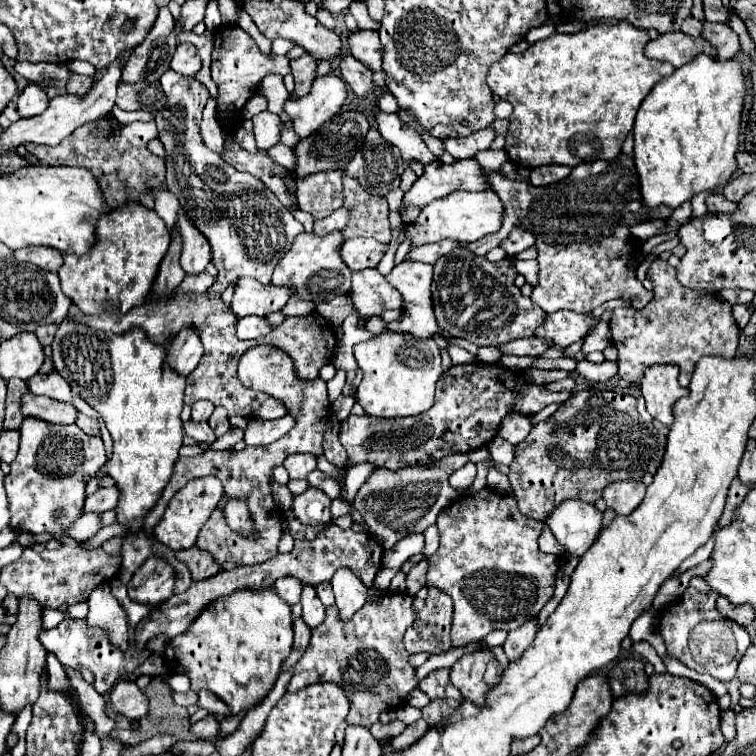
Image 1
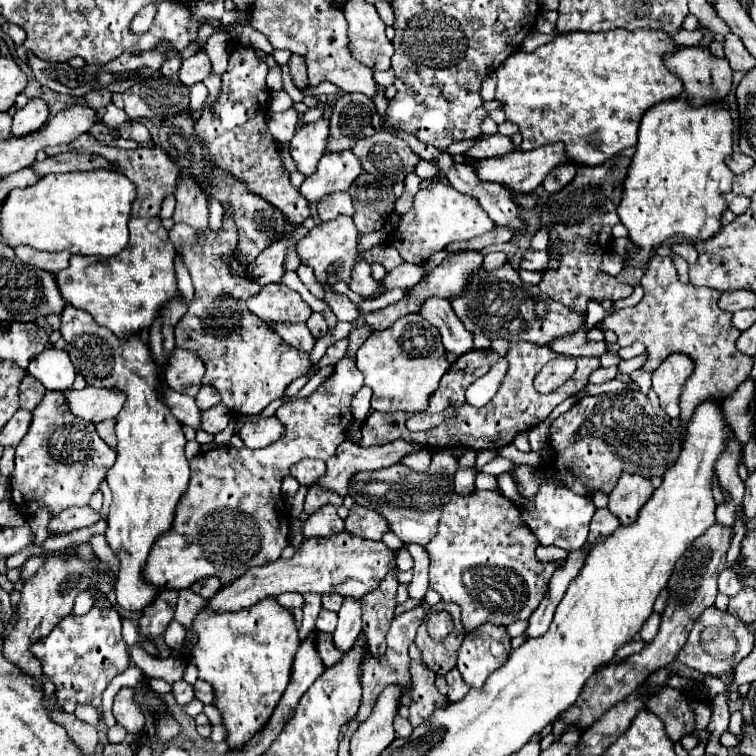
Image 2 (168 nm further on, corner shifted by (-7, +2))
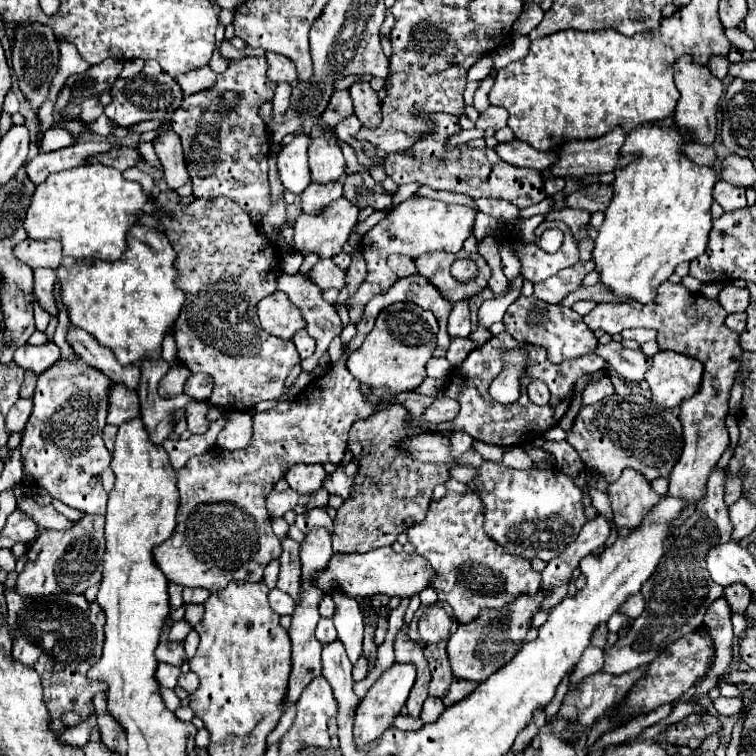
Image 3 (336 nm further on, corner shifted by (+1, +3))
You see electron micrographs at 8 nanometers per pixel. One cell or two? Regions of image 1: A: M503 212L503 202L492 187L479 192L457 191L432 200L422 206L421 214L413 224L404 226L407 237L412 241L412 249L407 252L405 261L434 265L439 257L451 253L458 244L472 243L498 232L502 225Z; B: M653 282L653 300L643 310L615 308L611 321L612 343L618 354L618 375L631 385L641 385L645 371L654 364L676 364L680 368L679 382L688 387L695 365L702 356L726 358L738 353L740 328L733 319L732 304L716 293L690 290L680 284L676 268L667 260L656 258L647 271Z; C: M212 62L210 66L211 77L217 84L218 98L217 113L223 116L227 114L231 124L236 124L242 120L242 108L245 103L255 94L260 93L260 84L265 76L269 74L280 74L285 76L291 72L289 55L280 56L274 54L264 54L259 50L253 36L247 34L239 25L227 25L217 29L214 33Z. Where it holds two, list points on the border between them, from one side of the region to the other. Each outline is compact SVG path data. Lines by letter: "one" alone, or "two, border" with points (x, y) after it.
A: two, border (459, 243), (455, 239), (443, 238), (412, 248)
B: one
C: one

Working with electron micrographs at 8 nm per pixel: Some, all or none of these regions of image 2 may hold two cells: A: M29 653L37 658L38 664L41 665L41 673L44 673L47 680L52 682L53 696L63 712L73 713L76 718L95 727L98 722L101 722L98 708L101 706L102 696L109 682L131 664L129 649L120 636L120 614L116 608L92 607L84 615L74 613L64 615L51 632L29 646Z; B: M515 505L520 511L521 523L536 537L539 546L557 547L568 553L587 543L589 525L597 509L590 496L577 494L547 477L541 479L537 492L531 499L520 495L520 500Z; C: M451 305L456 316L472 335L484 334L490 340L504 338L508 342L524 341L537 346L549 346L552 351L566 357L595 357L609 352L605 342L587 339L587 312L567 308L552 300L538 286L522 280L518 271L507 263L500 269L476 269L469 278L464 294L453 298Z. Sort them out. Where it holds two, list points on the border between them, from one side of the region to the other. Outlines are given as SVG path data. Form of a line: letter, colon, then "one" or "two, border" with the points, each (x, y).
A: two, border (97, 708), (89, 704), (80, 704), (72, 712)
B: one
C: two, border (586, 328), (570, 335), (561, 336), (548, 345)

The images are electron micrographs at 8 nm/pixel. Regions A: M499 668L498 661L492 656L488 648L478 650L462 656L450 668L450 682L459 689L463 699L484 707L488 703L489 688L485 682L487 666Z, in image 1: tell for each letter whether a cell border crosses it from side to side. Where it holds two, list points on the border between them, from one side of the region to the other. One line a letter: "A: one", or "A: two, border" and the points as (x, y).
A: one

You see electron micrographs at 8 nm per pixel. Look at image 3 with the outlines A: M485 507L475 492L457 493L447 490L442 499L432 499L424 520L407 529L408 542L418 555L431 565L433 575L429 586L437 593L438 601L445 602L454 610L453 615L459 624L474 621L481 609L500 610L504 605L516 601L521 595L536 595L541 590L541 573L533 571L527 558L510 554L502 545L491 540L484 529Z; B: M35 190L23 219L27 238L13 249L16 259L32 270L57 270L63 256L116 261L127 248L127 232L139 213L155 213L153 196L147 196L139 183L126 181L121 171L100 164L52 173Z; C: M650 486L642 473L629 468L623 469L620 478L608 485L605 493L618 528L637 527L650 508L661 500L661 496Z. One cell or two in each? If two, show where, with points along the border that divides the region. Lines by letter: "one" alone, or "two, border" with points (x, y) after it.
A: one
B: two, border (26, 238), (33, 240), (57, 240), (61, 244), (63, 255)
C: one

